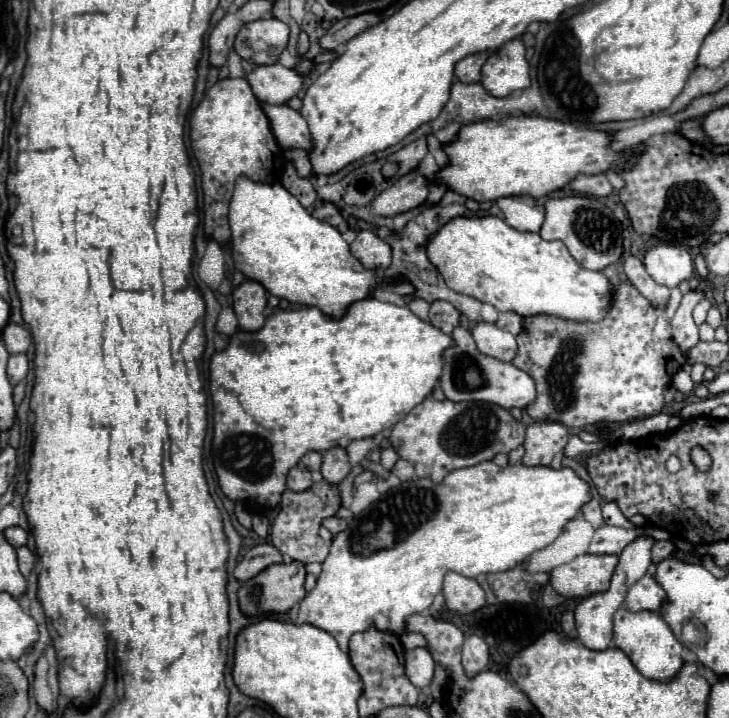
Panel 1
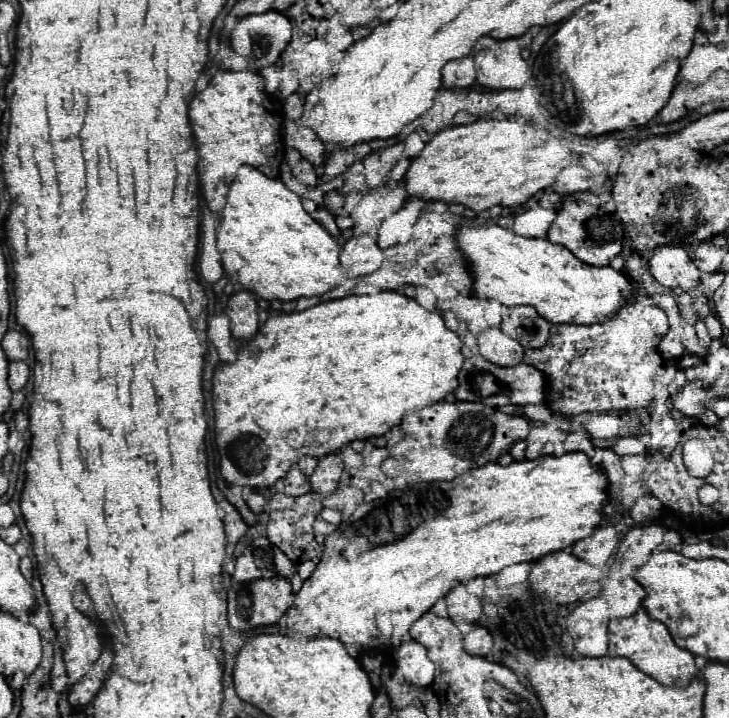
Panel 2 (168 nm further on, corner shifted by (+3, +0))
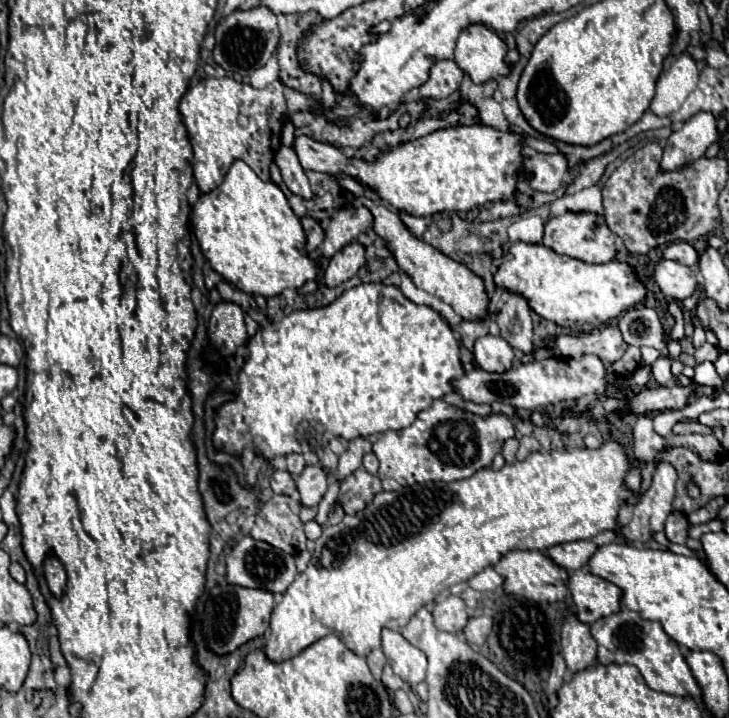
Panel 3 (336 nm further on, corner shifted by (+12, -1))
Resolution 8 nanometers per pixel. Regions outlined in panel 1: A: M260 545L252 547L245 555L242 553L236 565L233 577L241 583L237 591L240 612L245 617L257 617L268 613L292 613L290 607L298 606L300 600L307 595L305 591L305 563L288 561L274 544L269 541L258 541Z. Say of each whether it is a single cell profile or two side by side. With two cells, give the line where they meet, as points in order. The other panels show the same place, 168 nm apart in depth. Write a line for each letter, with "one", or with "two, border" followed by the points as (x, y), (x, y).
A: two, border (285, 560), (269, 564), (241, 583)

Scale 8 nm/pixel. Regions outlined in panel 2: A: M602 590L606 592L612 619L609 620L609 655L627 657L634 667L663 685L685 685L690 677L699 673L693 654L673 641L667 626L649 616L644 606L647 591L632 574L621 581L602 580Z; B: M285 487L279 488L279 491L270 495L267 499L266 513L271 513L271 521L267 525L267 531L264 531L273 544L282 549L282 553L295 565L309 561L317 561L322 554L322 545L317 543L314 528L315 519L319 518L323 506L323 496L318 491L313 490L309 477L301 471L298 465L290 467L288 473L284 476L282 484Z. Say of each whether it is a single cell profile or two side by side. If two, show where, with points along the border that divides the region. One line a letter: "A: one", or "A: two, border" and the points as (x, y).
A: two, border (643, 606), (628, 616), (612, 617)
B: two, border (282, 488), (287, 493), (294, 495), (312, 489)

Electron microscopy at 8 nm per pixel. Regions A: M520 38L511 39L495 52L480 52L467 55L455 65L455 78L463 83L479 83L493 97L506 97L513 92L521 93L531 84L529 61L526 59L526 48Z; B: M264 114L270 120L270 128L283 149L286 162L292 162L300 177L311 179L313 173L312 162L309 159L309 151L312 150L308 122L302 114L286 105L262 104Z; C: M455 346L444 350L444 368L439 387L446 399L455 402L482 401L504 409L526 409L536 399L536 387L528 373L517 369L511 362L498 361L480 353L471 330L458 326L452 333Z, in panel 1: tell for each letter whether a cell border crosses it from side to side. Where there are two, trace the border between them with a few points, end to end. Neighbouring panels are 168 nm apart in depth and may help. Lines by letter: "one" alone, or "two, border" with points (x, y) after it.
A: two, border (491, 52), (481, 65), (481, 81)
B: two, border (283, 150), (304, 148), (308, 152)
C: one

